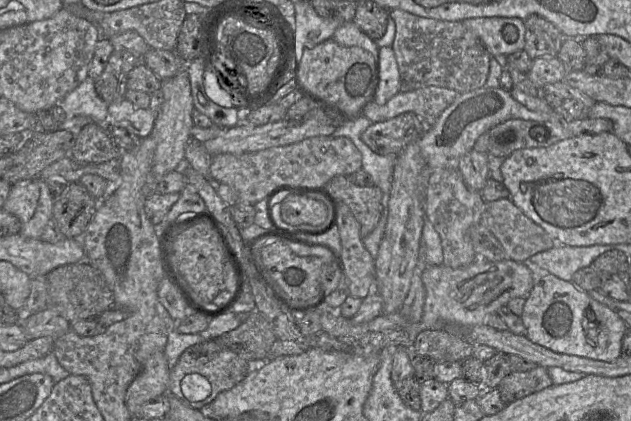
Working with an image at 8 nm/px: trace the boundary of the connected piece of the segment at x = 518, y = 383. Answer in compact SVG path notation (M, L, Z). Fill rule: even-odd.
M537 365L525 372L511 372L499 383L497 389L506 404L552 386L547 368Z

